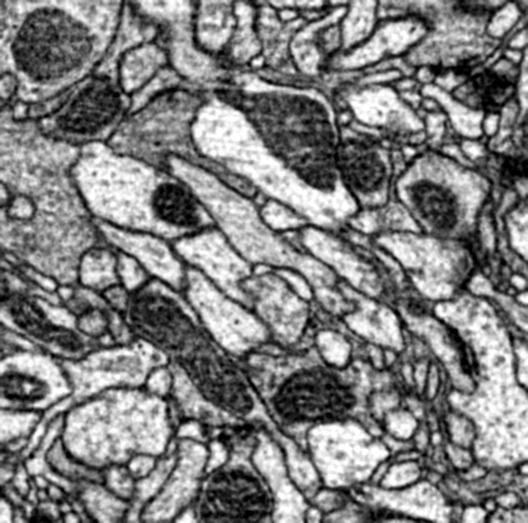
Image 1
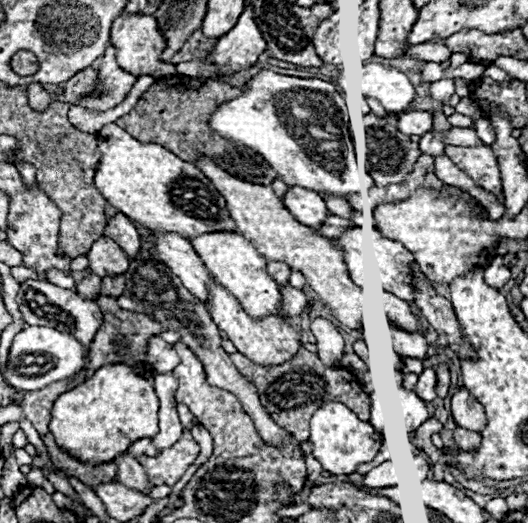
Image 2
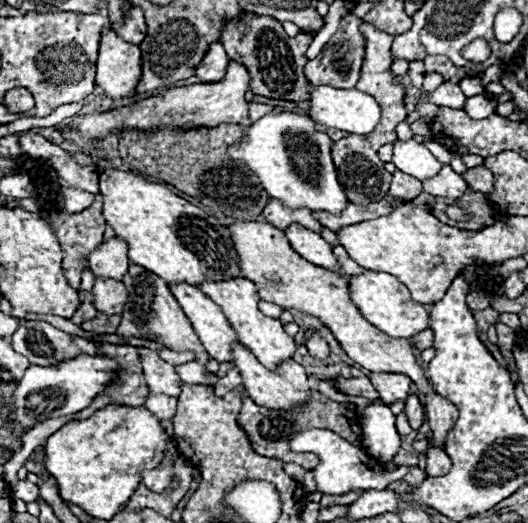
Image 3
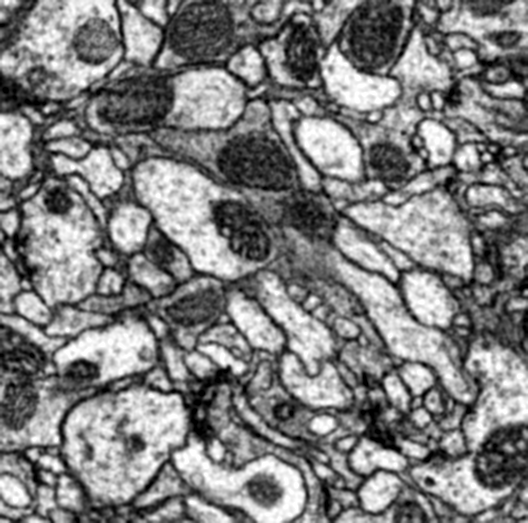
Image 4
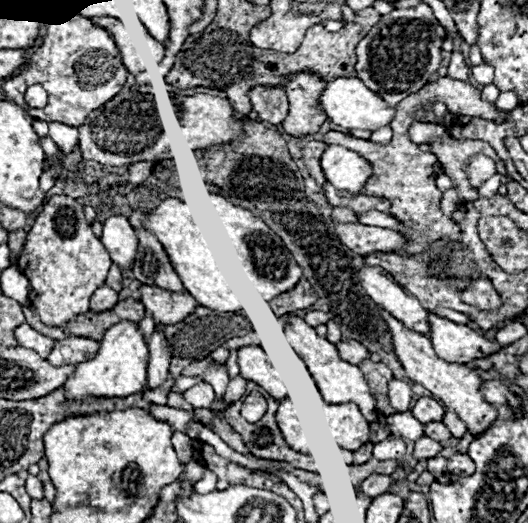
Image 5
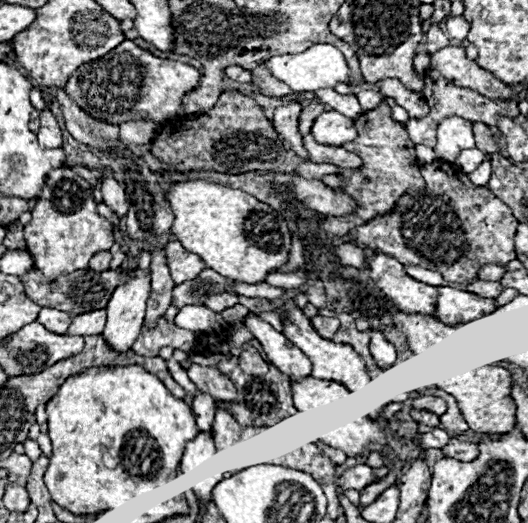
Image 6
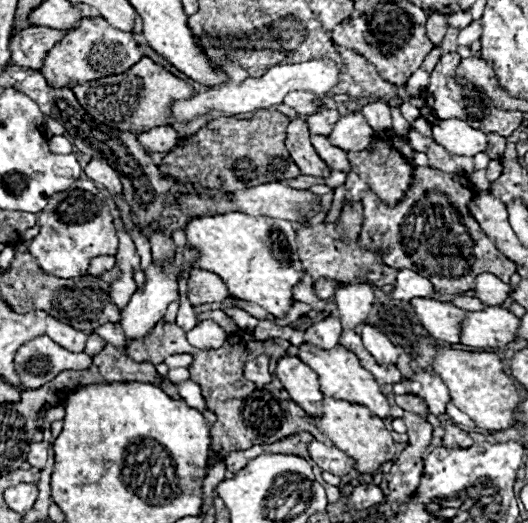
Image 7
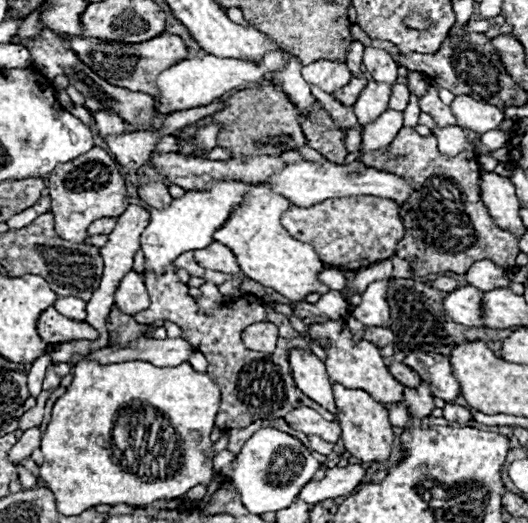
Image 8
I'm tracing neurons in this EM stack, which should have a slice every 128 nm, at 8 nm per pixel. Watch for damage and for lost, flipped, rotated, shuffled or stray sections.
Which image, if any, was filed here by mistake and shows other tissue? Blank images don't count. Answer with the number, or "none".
none

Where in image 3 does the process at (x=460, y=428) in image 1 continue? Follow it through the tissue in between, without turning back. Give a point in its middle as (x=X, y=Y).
(x=283, y=277)

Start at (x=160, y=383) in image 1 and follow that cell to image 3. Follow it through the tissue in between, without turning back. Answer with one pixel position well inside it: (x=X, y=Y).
(x=161, y=378)

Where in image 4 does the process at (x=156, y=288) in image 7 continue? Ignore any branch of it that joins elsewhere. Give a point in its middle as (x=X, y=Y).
(x=99, y=357)

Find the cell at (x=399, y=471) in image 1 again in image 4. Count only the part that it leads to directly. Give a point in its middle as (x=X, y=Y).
(x=376, y=494)

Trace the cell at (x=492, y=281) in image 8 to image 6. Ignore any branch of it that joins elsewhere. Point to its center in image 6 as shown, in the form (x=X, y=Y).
(x=489, y=273)

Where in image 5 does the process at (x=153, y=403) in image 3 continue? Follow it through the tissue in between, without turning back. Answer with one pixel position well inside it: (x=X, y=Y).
(x=159, y=358)

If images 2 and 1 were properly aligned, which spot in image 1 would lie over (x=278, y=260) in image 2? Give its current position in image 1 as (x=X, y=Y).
(x=274, y=273)

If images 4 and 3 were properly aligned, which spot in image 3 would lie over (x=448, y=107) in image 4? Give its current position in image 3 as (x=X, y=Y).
(x=421, y=124)

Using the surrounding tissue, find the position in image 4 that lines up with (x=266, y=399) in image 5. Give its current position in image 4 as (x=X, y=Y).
(x=277, y=370)

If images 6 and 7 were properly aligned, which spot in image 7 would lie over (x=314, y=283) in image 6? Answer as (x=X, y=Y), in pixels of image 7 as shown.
(x=318, y=290)

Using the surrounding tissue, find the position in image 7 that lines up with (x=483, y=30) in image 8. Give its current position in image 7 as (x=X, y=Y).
(x=470, y=50)

